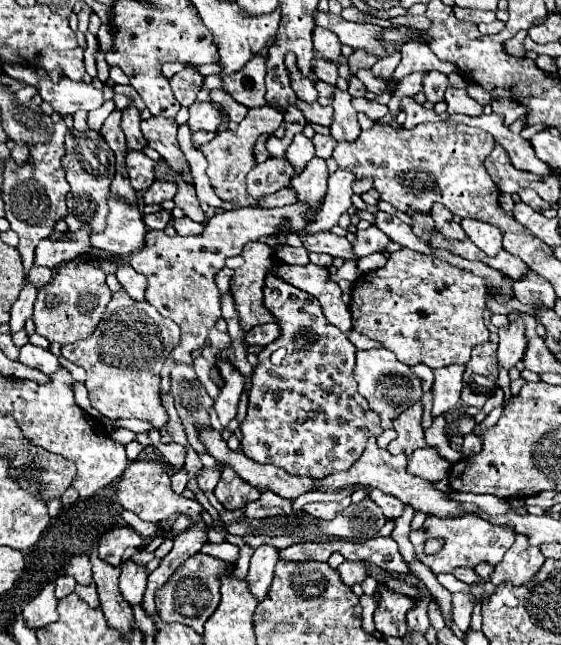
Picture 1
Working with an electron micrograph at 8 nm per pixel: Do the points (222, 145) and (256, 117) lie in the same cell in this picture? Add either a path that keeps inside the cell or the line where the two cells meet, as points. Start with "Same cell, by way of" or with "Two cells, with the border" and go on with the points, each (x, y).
Same cell, by way of (236, 141)

